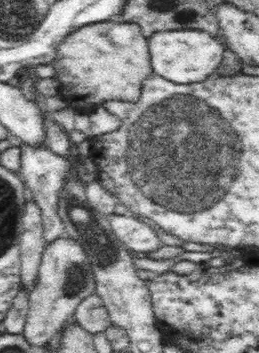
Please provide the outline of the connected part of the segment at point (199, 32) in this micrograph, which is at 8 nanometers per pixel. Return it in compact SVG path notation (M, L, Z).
M198 28L158 31L148 39L154 74L184 86L201 83L215 74L226 47L220 37L212 36L210 32Z

